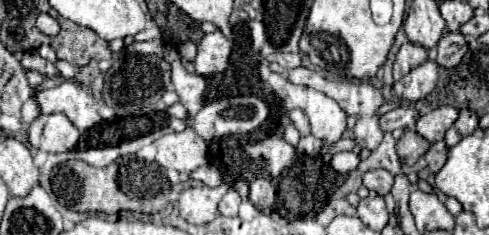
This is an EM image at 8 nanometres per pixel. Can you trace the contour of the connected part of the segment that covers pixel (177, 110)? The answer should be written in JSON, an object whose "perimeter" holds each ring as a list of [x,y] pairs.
{"perimeter":[[[174,104],[170,106],[166,113],[169,117],[180,118],[186,126],[192,126],[192,124],[190,124],[190,116],[188,116],[188,112],[186,112],[186,108],[184,108],[182,104]]]}

